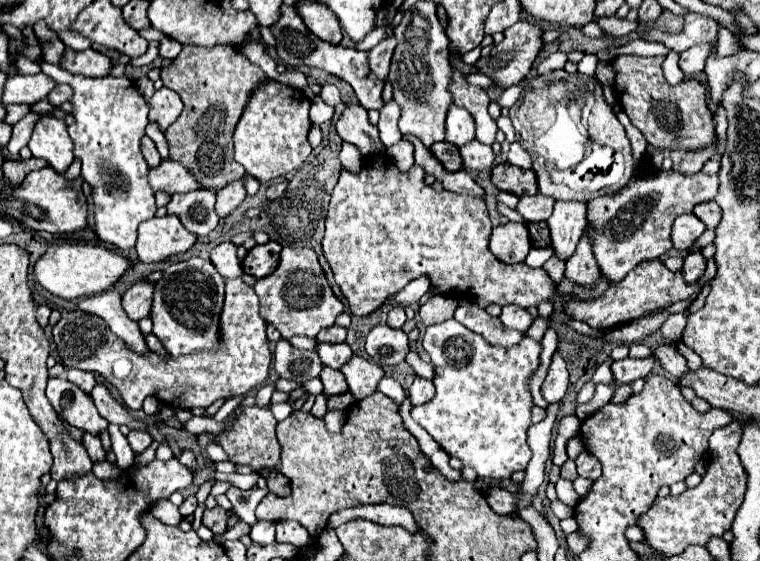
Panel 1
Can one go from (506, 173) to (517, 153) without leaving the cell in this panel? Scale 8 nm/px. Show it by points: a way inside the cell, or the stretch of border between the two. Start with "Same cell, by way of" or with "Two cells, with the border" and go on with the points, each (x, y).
Two cells, with the border (507, 163), (514, 164), (515, 166), (518, 166), (522, 169), (532, 169)

